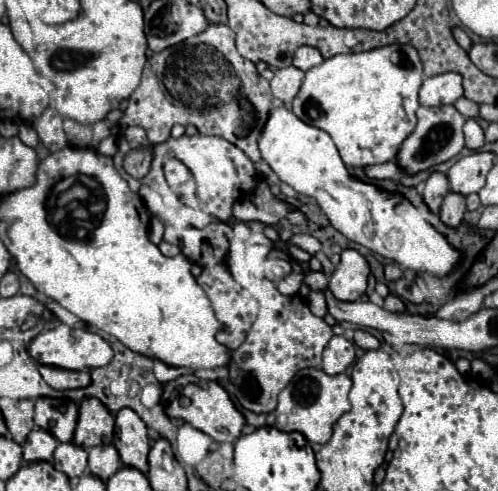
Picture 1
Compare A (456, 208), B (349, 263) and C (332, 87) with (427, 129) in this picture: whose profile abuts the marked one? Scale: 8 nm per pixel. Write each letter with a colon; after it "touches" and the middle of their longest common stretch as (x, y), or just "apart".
A: apart
B: apart
C: touches (410, 134)

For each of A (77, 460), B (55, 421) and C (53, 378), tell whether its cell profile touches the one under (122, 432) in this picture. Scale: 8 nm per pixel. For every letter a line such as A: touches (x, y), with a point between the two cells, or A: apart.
A: apart
B: apart
C: apart

